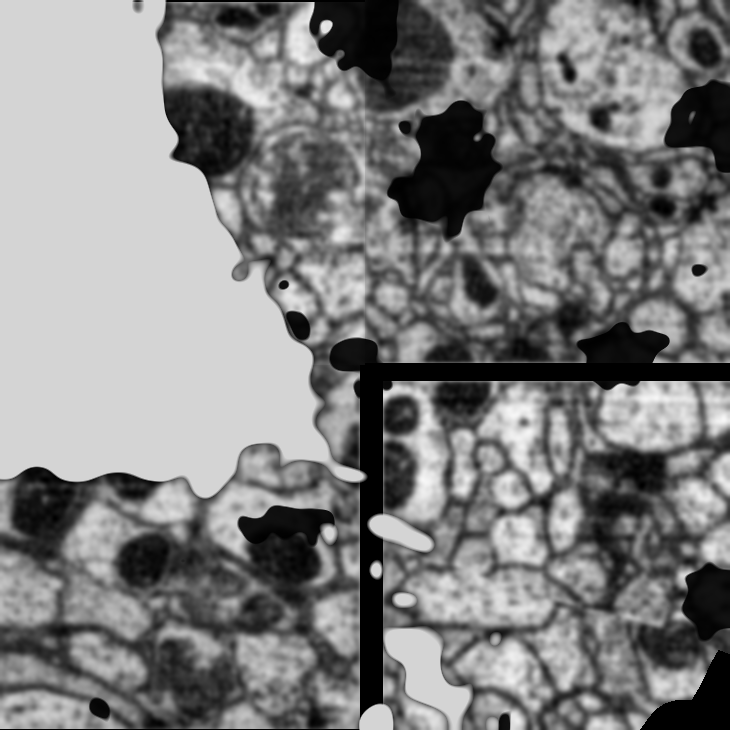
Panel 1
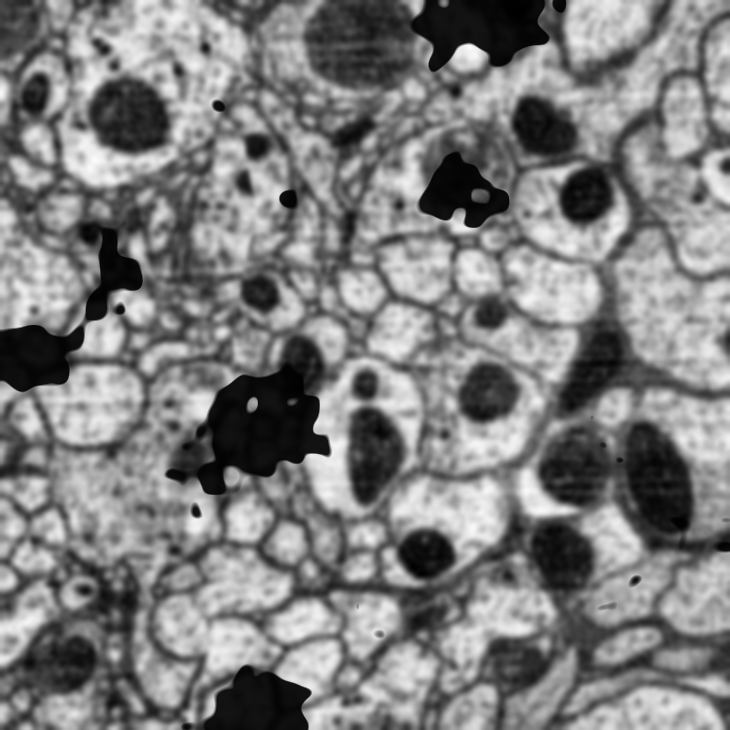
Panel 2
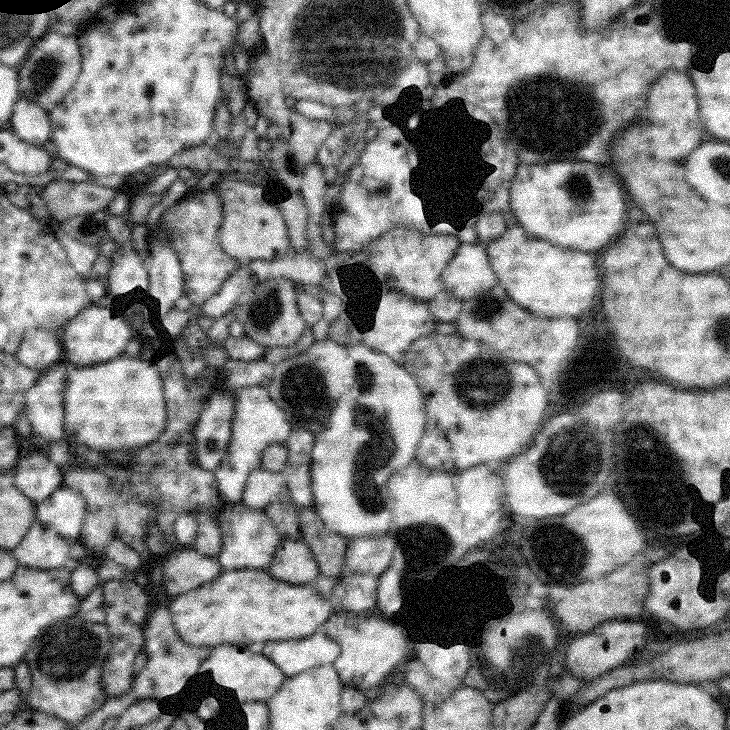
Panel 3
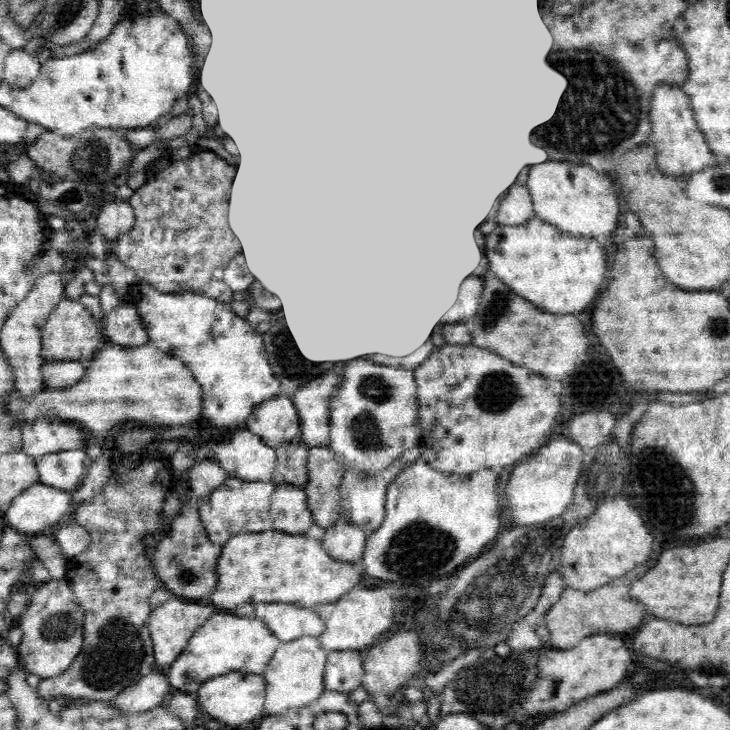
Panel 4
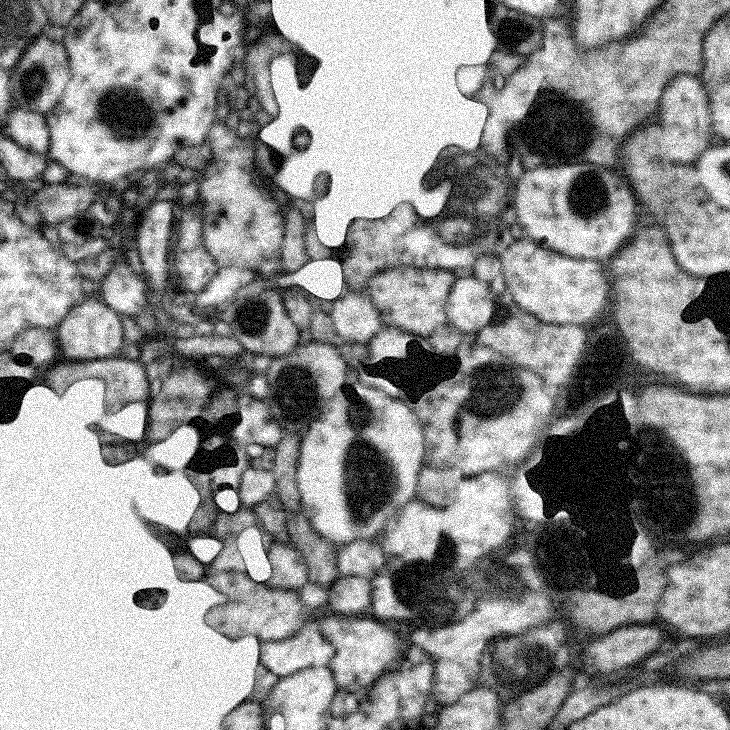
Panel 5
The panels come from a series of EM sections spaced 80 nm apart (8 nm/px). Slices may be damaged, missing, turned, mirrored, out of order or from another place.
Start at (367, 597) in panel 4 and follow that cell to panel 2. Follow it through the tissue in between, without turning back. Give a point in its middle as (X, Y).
(373, 619)

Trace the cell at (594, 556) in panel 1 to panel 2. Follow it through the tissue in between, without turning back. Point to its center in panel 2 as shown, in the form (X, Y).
(184, 577)

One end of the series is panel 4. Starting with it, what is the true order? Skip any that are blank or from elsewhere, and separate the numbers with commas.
4, 1, 3, 5, 2

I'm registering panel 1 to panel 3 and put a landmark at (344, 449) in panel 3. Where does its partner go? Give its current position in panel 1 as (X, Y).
(423, 452)

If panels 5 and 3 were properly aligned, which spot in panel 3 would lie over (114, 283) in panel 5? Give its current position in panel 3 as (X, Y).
(123, 286)

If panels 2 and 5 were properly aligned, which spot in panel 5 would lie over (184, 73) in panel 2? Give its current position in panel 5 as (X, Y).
(182, 70)

